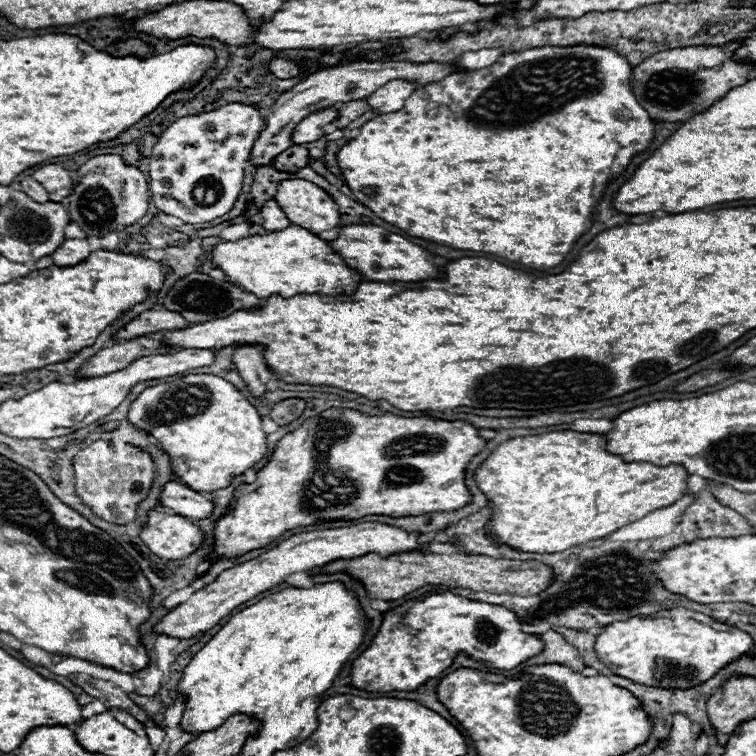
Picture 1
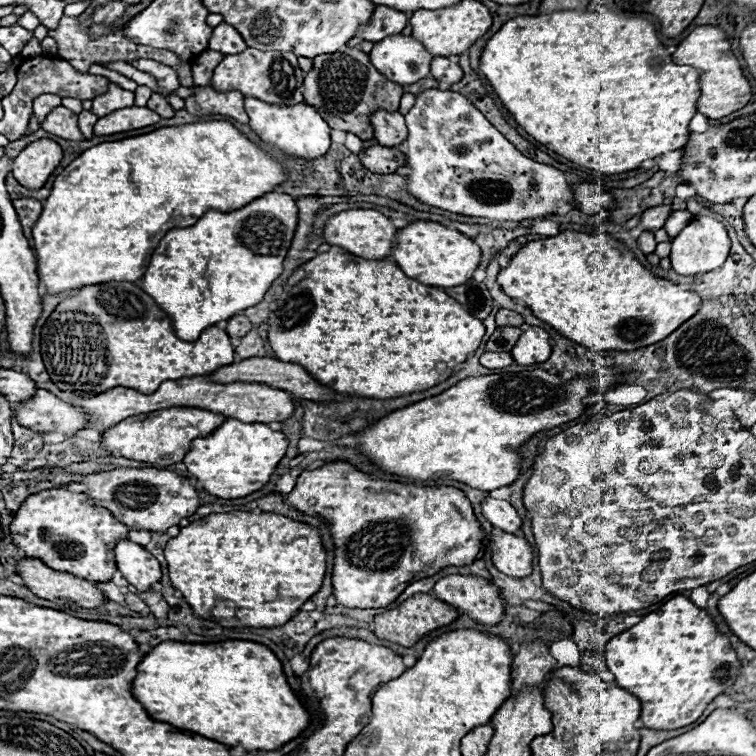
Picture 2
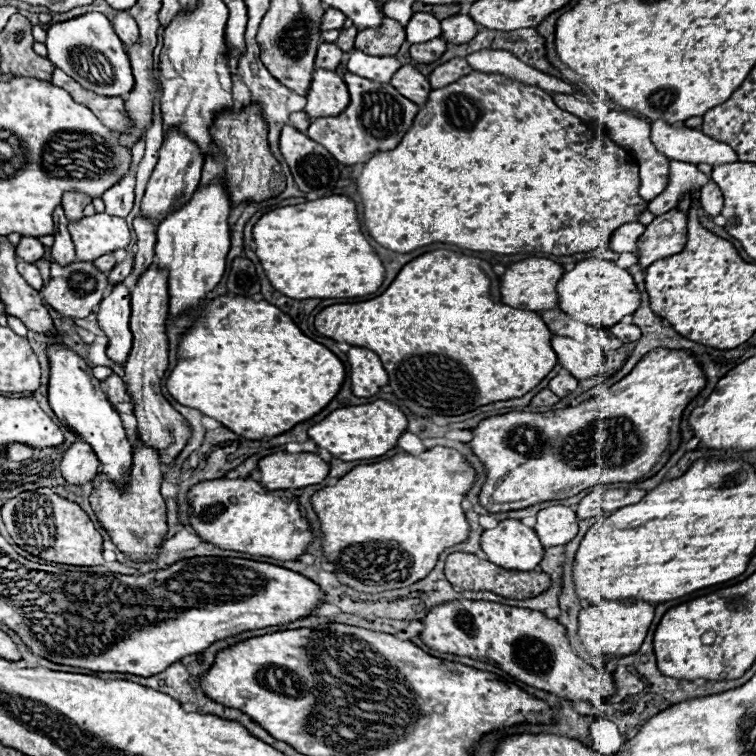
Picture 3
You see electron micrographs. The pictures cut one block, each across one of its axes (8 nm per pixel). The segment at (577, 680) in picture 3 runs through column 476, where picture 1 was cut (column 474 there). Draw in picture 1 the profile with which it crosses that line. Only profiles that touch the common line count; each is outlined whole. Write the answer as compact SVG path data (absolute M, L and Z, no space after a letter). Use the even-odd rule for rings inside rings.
M444 592L444 594L410 600L386 612L378 636L372 640L368 650L364 650L362 656L352 662L352 684L366 692L392 692L392 690L406 692L406 690L416 690L422 684L426 684L430 678L442 674L446 668L452 666L458 654L470 656L474 660L482 660L500 670L512 670L522 662L526 662L528 658L540 654L542 650L544 650L544 642L540 640L540 636L524 632L522 622L512 610L488 602L468 600L452 592Z

